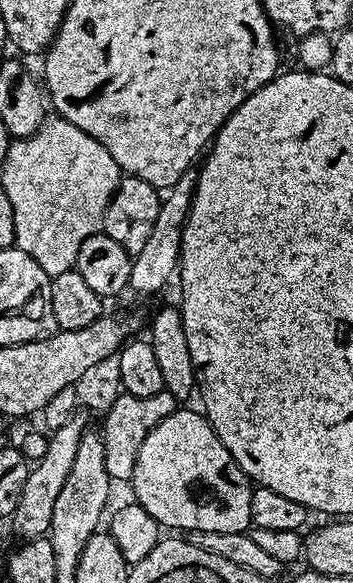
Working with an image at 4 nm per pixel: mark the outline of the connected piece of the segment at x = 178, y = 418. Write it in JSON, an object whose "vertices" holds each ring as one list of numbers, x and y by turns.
{"vertices":[[178,409,170,417,163,419,158,425,154,425,154,429,150,429,150,433,146,437,146,441,142,441,142,449,138,449,138,461,134,465,134,473,130,480,130,486,134,494,135,502,142,505,142,509,146,509,146,513,150,513,150,517,154,517,154,521,160,523,161,528,168,529,173,527,173,532,187,533,189,531,205,531,206,533,238,533,239,531,247,532,252,527,252,518,250,517,250,497,252,496,253,484,250,482,244,470,241,469,234,461,234,457,226,449,226,445,222,445,222,441,216,436,216,430,207,418,199,410,184,411]]}

